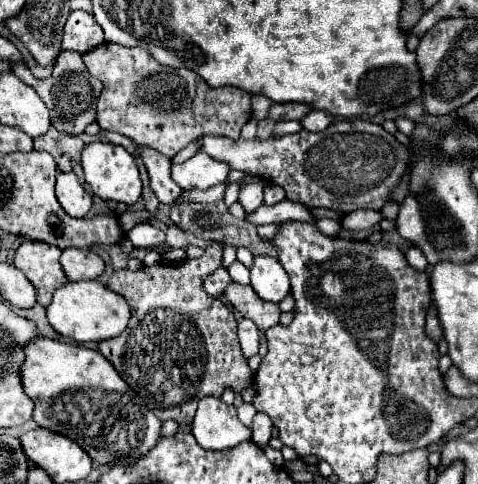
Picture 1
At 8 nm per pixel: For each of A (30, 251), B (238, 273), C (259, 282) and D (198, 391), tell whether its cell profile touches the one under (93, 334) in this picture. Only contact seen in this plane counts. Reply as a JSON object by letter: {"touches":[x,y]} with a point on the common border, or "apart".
{"A":{"touches":[54,292]},"B":"apart","C":"apart","D":{"touches":[128,307]}}

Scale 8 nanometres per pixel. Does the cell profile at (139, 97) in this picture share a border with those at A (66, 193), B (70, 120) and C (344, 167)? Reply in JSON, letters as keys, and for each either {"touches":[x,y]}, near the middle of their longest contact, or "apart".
{"A":"apart","B":{"touches":[97,78]},"C":{"touches":[219,135]}}

